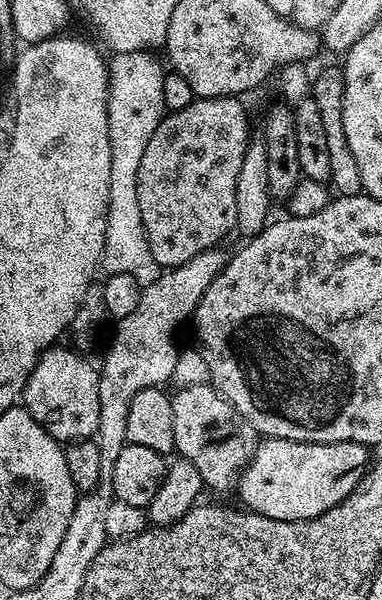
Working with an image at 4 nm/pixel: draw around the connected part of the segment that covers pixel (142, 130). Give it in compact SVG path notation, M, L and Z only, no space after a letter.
M150 51L114 53L108 59L109 91L107 92L107 136L111 140L111 184L107 192L107 228L99 263L106 275L135 276L142 284L154 282L163 267L151 256L139 212L139 164L155 128L159 128L167 111L163 104L163 80L166 67L153 59Z

